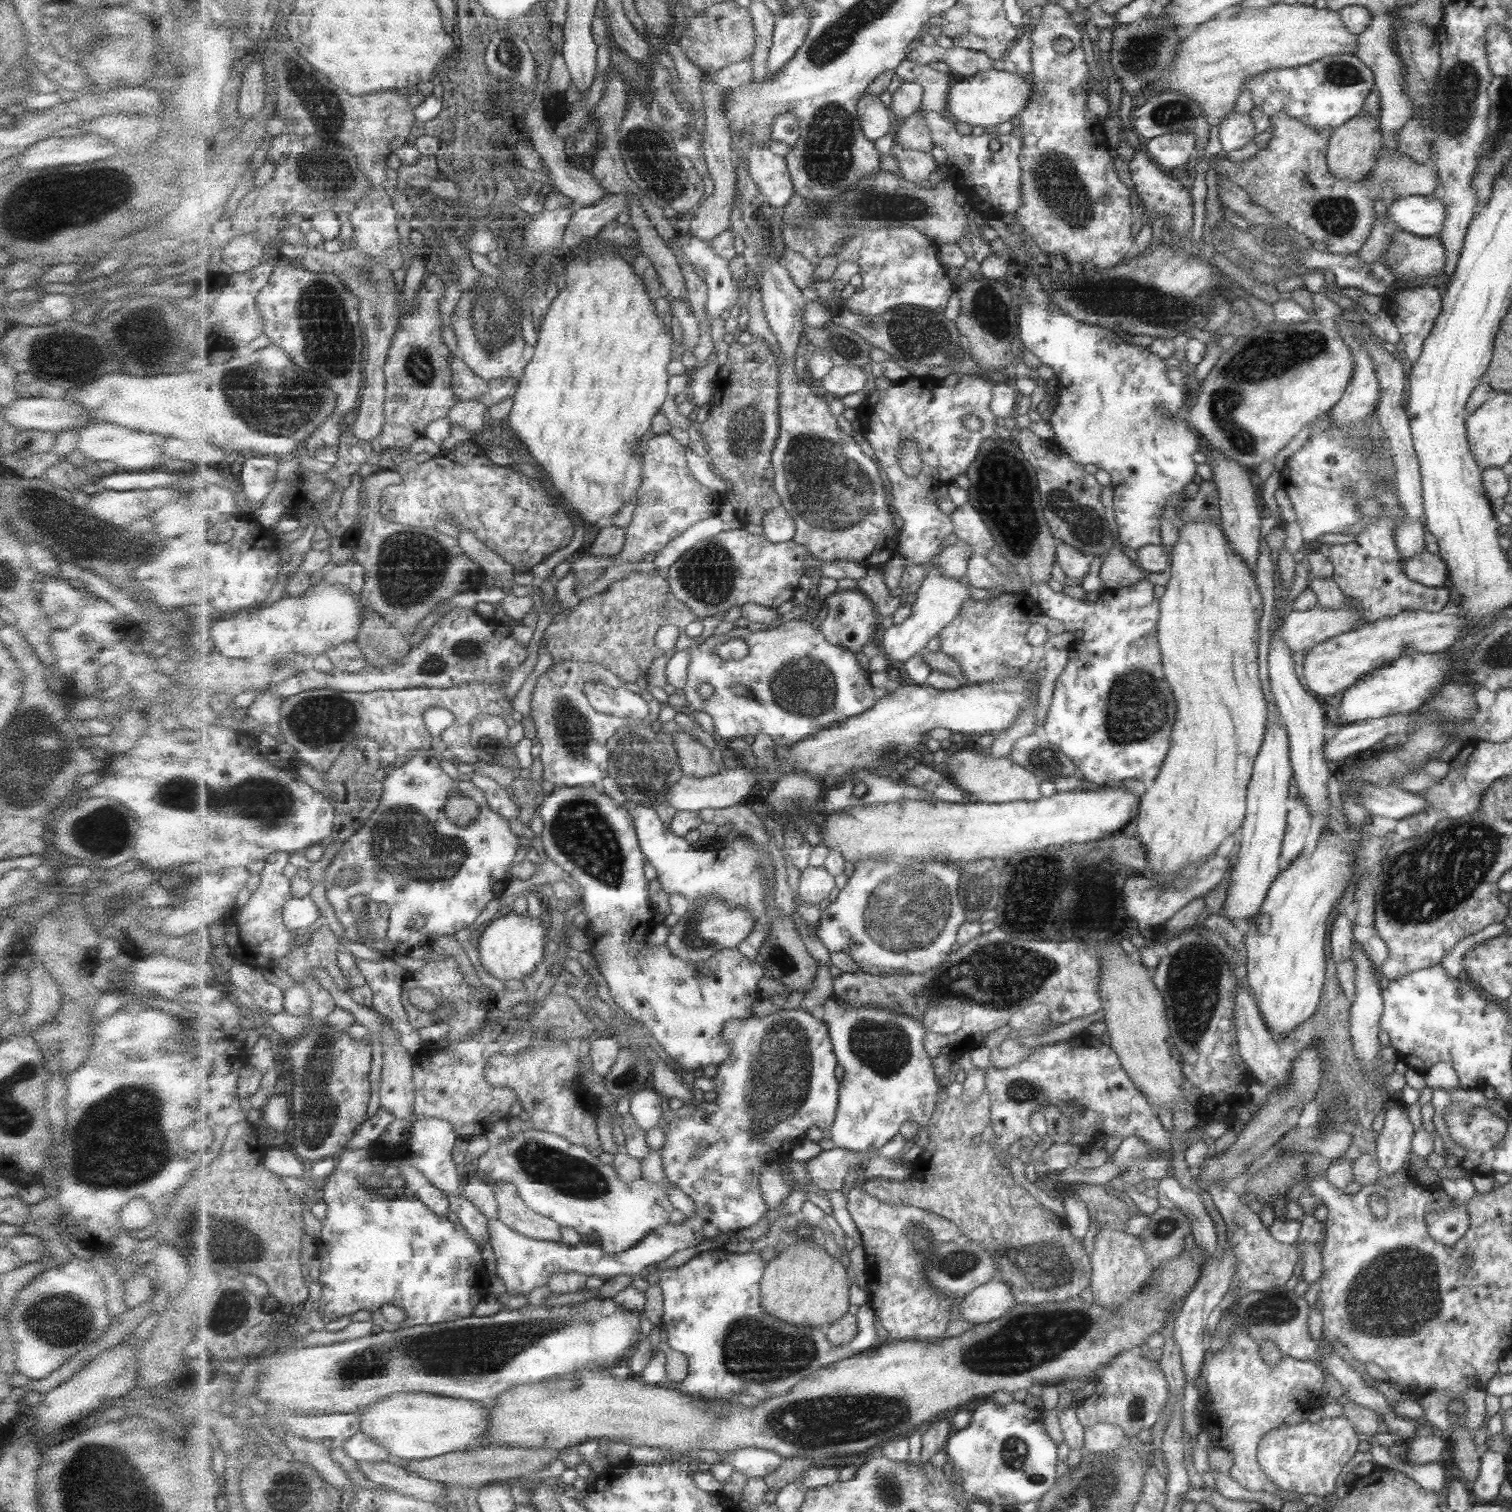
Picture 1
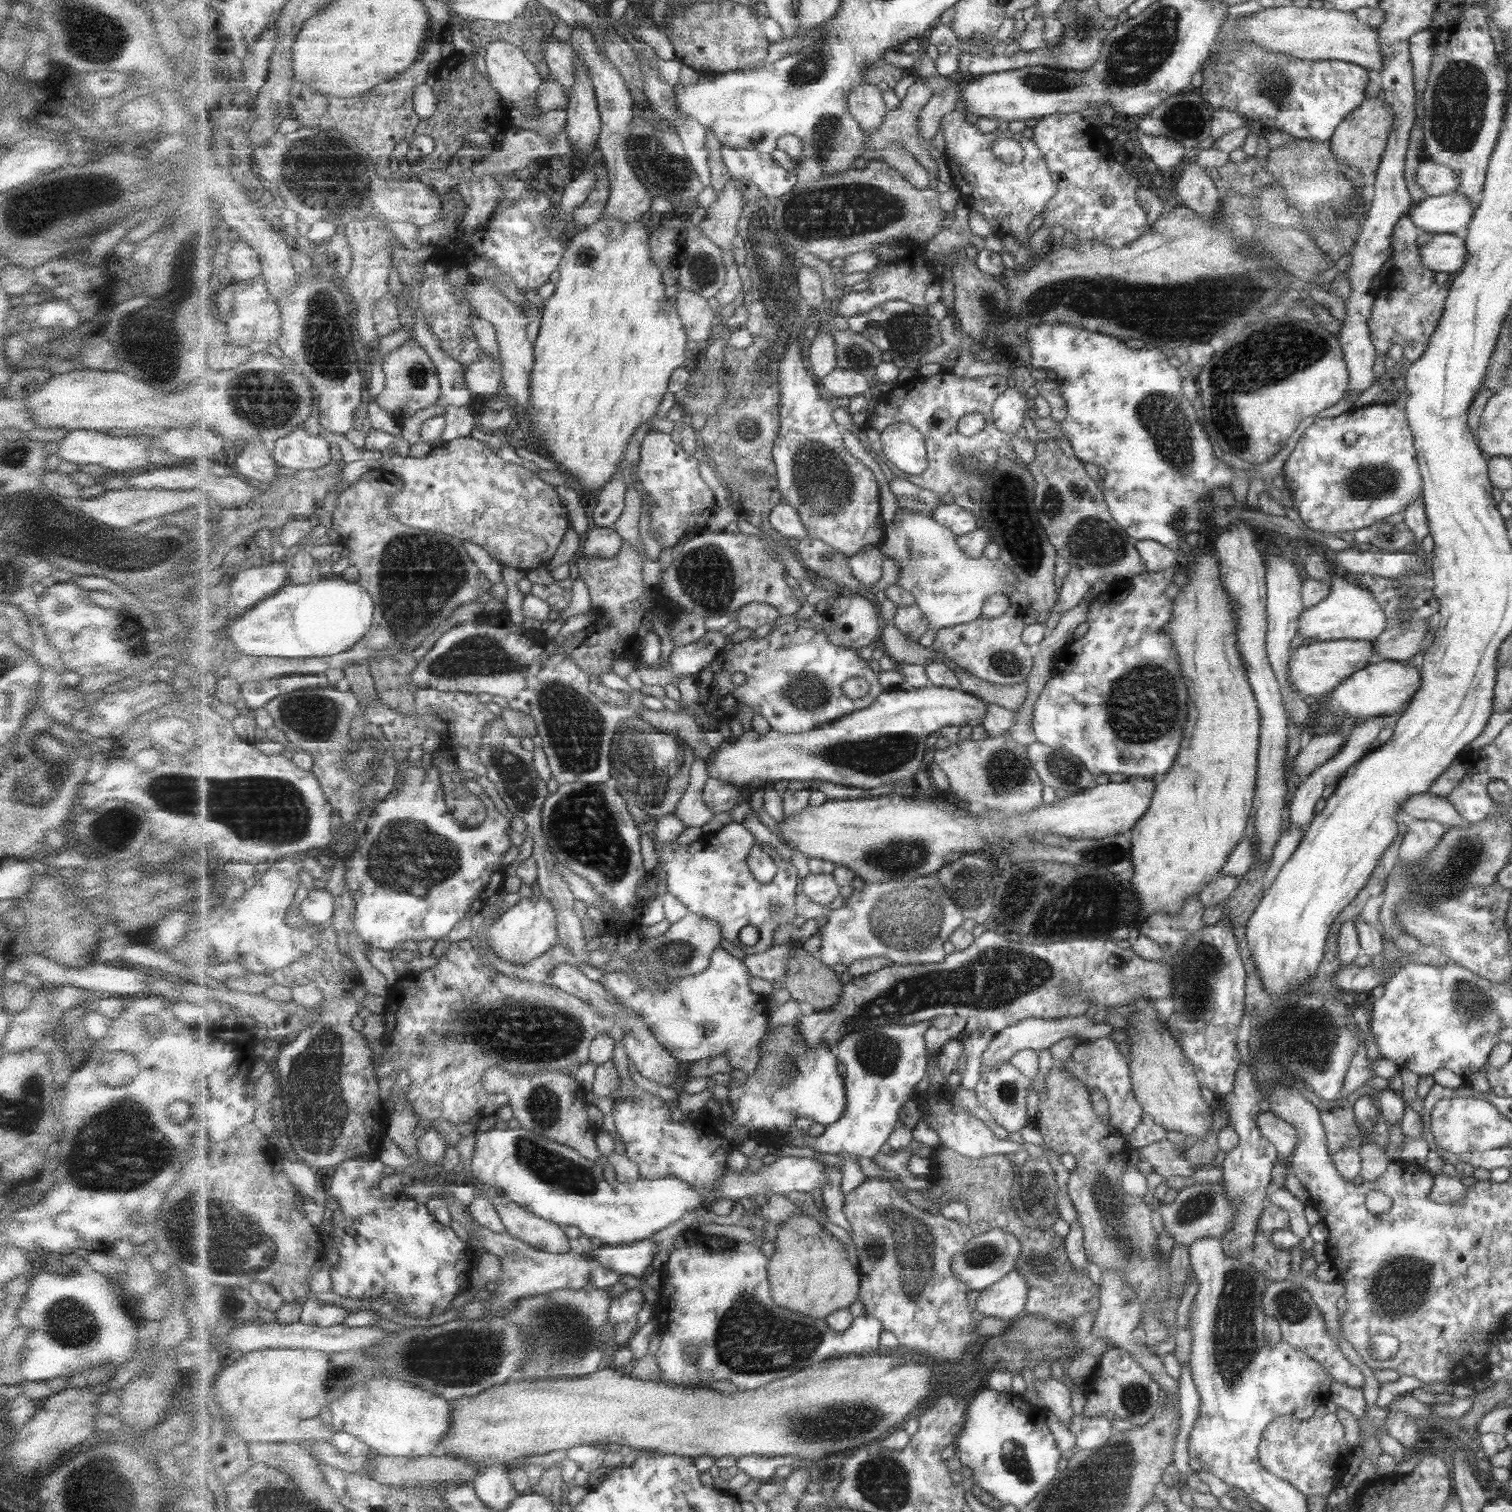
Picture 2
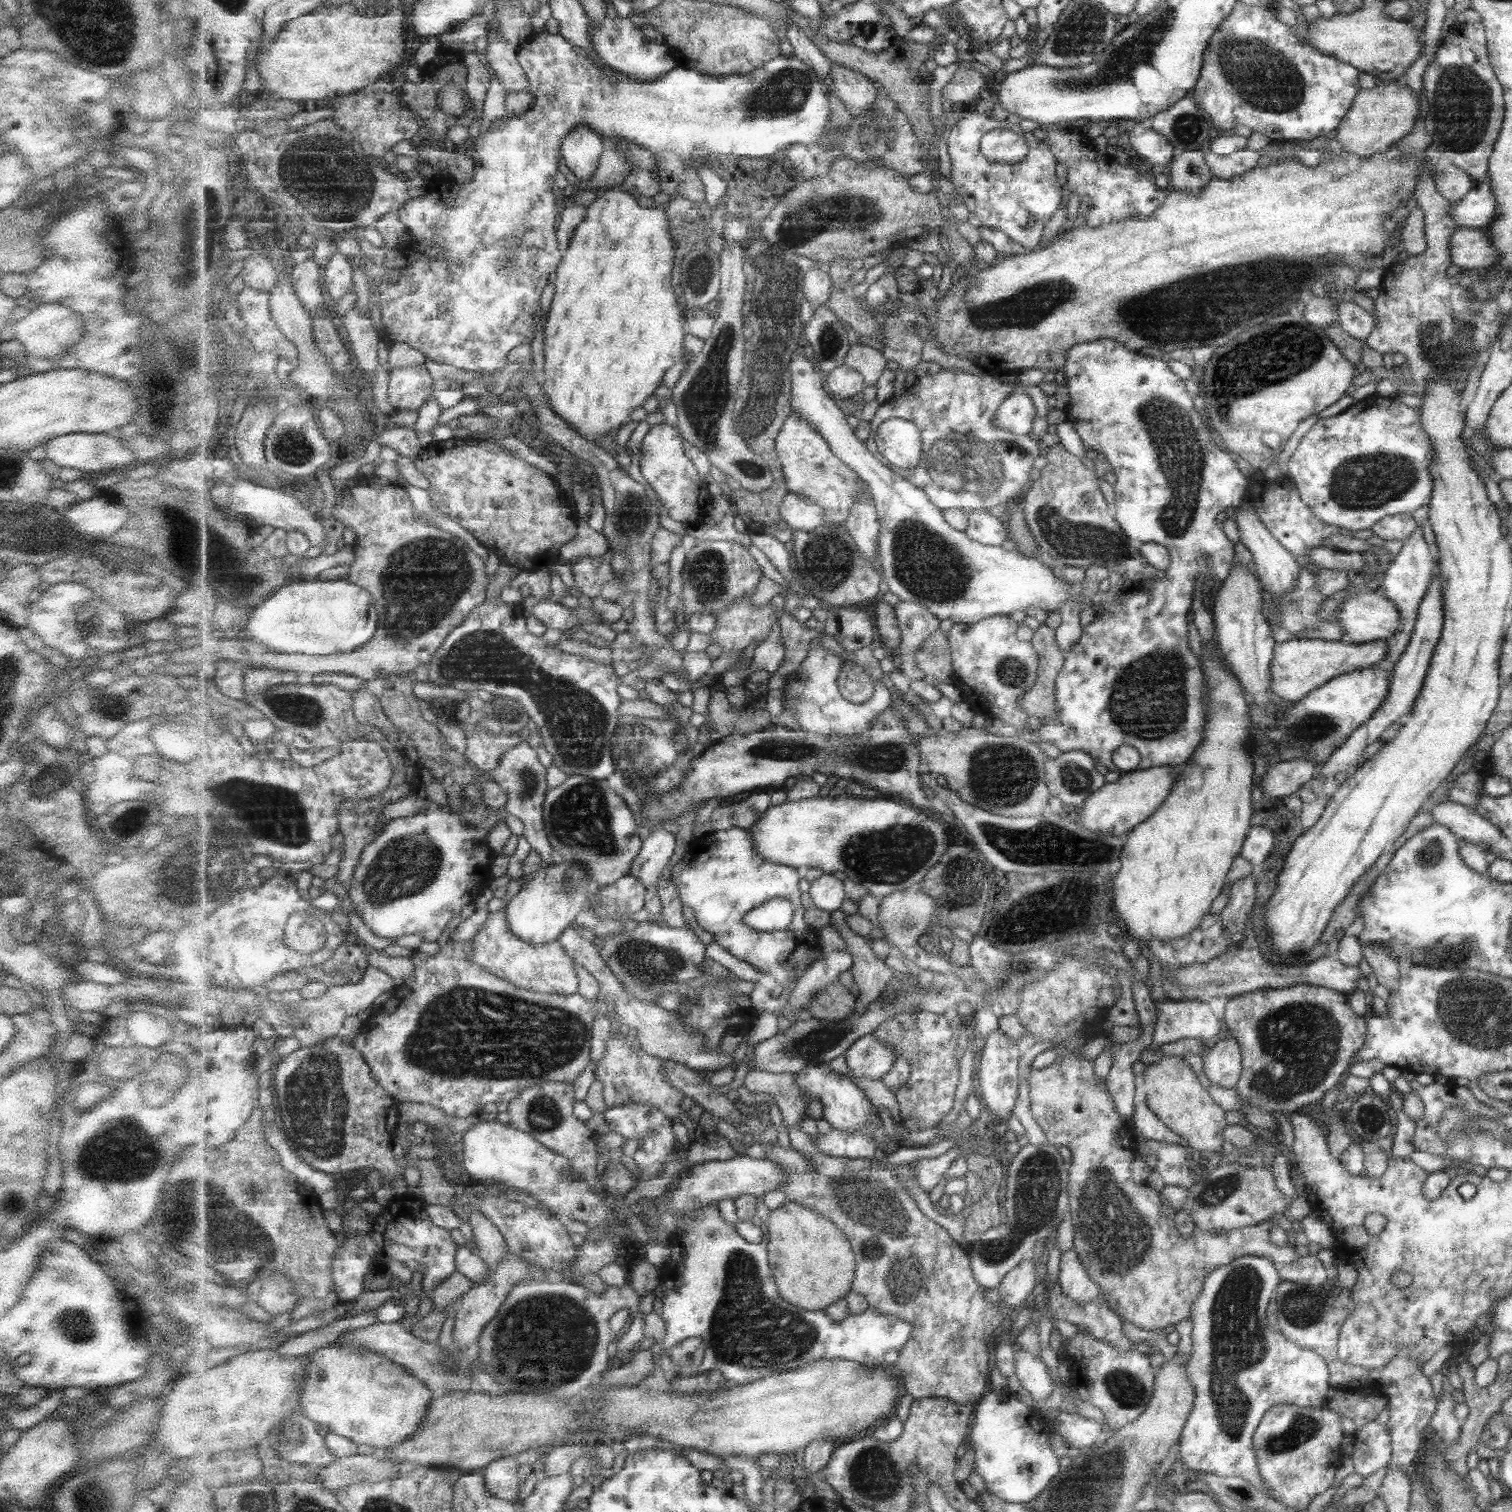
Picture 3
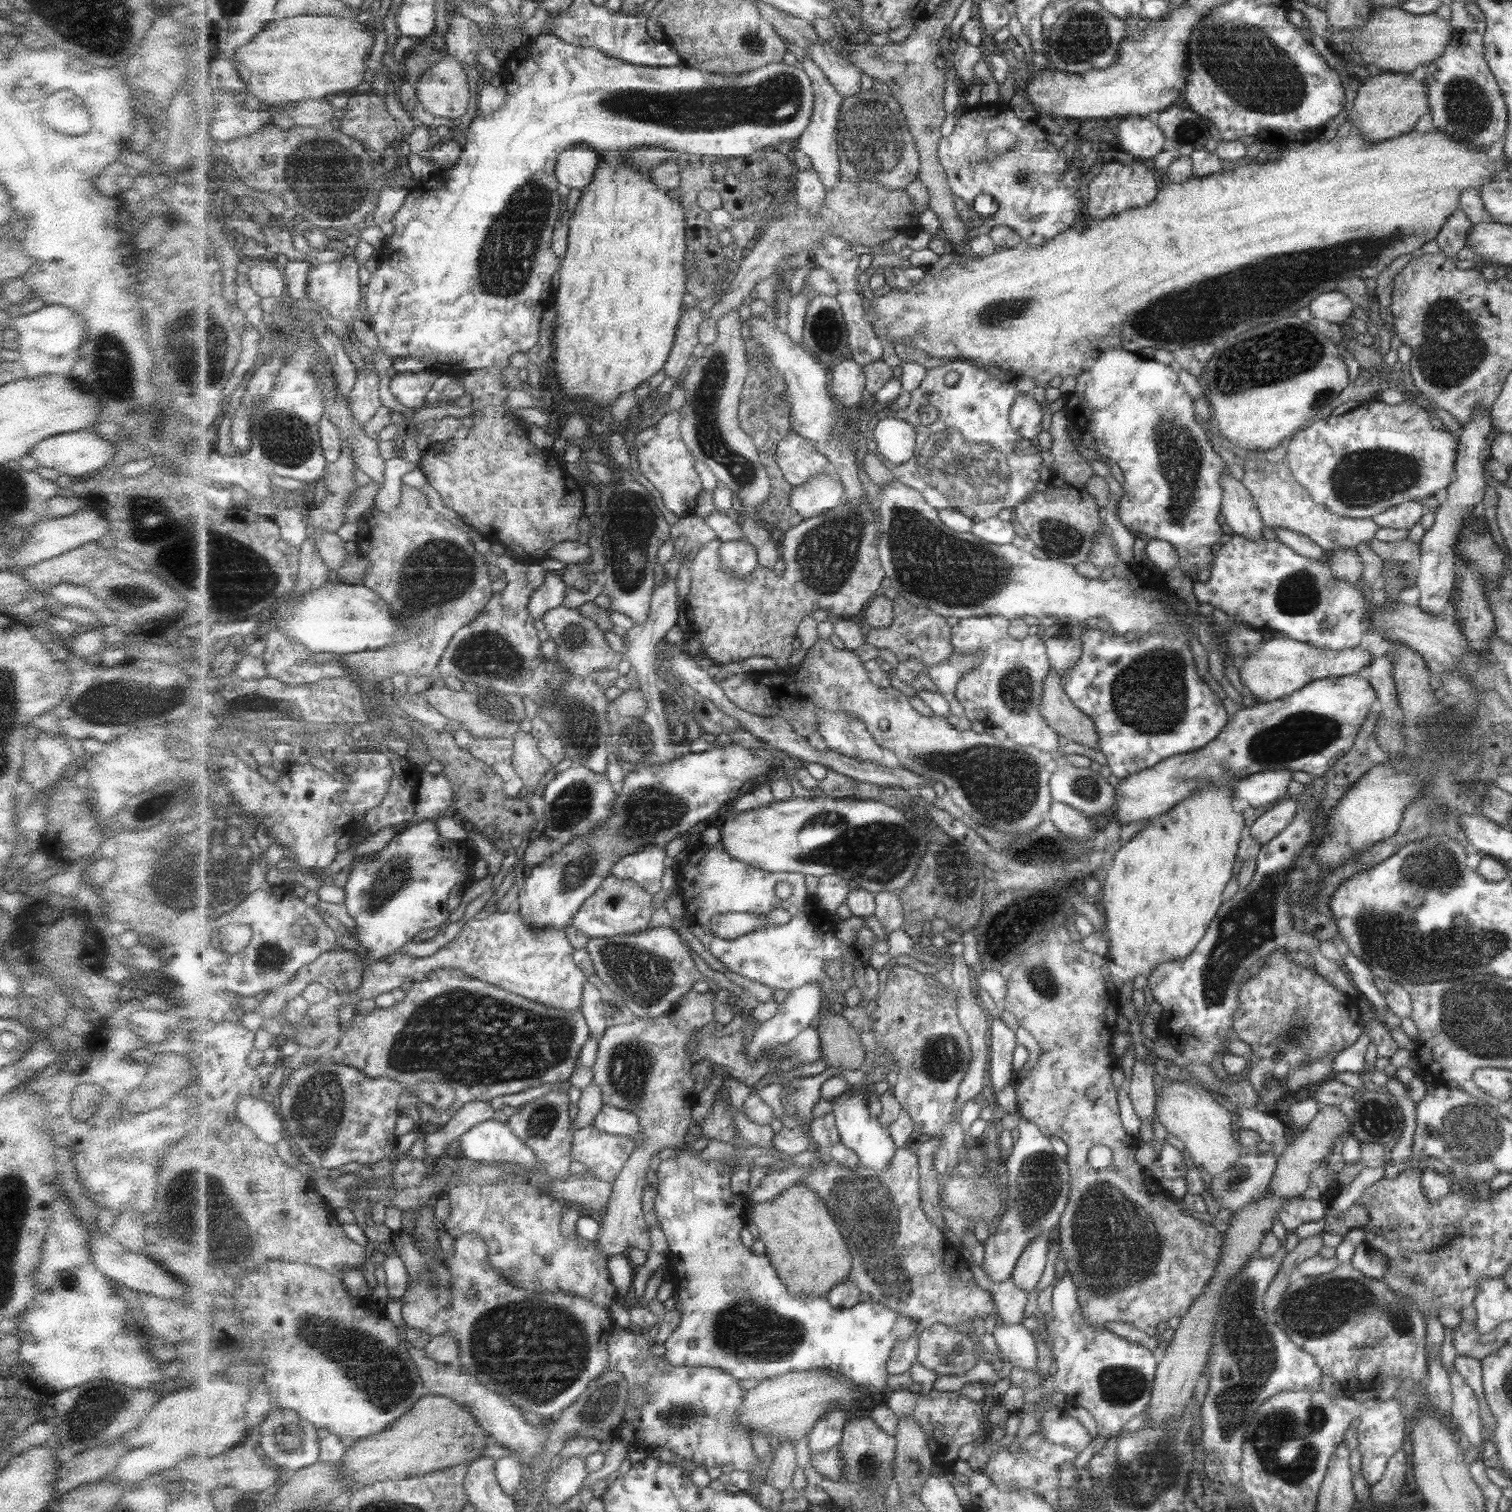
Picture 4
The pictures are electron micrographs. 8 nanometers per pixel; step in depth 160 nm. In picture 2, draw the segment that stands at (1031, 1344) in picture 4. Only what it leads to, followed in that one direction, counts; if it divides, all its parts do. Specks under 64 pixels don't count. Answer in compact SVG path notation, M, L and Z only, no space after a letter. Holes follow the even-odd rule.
M1049 1376L1045 1381L1034 1380L1033 1391L1037 1393L1045 1408L1052 1416L1058 1417L1063 1426L1069 1428L1072 1418L1076 1415L1071 1404L1071 1392L1063 1382Z

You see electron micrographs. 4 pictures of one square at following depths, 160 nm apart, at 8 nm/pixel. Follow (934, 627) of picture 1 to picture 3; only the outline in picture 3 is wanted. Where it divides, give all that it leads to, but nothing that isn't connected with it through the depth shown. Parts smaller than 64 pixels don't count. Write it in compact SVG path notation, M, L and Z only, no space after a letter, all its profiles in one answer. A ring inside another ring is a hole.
M800 351L799 354L793 357L793 361L791 361L791 367L789 367L789 372L791 372L791 404L792 404L792 412L795 414L799 414L801 418L805 418L823 438L827 439L827 442L830 444L832 451L835 455L837 455L840 459L843 459L843 462L850 466L859 476L864 480L863 482L867 482L867 486L869 486L870 494L872 495L873 502L875 502L876 509L878 512L878 517L881 523L880 528L880 537L879 537L879 550L880 550L880 563L882 566L882 576L886 578L886 584L888 585L888 590L895 594L900 601L915 601L924 604L926 608L939 620L952 620L954 623L967 623L967 624L975 624L976 622L982 621L984 618L995 616L995 615L1007 615L1013 610L1022 610L1025 611L1029 606L1033 606L1035 608L1040 608L1043 610L1058 611L1063 603L1067 599L1077 599L1082 602L1082 593L1080 590L1080 584L1077 586L1069 585L1067 581L1064 581L1062 575L1060 577L1055 576L1053 574L1053 570L1045 566L1045 563L1039 558L1033 558L1032 556L1027 556L1025 554L1021 554L1018 550L1011 549L1005 550L1001 546L987 546L985 544L981 544L979 542L975 542L971 540L969 536L967 536L966 532L957 530L954 526L950 525L950 522L947 522L945 518L944 510L935 506L933 502L929 499L929 496L925 491L921 490L921 488L917 488L915 484L911 484L909 480L899 476L895 473L891 468L887 468L881 460L878 460L869 452L869 448L867 448L866 441L861 441L856 436L856 432L849 424L847 424L847 416L843 414L843 410L839 407L839 400L831 396L829 392L826 390L826 375L818 368L815 364L814 359L811 354Z

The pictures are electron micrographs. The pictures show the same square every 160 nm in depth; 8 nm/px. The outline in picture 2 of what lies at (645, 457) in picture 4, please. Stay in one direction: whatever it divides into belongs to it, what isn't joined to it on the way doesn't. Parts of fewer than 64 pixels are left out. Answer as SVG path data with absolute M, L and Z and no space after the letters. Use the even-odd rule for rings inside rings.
M650 432L640 447L638 478L651 506L650 532L665 548L674 549L683 537L696 536L706 530L706 520L716 509L717 500L701 478L699 461L697 455L689 454L665 432Z

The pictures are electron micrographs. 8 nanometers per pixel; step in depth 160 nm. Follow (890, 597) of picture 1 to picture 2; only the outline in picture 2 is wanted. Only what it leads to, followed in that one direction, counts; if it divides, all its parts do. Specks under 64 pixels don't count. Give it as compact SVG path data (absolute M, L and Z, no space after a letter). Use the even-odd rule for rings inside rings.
M868 546L859 554L850 557L851 572L860 586L865 588L865 593L874 594L878 591L874 586L880 583L885 561L886 556L879 546Z

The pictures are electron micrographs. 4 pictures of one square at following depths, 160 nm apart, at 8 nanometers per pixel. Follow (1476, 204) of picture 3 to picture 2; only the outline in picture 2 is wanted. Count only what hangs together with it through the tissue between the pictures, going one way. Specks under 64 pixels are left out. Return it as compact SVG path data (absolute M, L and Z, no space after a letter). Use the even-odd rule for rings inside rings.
M1453 192L1424 197L1407 213L1420 232L1454 234L1459 228L1466 228L1472 210L1466 196Z

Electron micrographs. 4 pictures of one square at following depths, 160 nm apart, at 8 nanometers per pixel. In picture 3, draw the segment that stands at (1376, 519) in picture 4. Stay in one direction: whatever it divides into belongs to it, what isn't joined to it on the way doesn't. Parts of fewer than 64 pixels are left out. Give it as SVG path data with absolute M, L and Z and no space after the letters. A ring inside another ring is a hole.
M1395 514L1393 516L1385 516L1381 520L1374 522L1369 527L1369 530L1374 536L1381 538L1387 545L1394 548L1396 545L1400 545L1415 530L1416 526L1411 515Z

